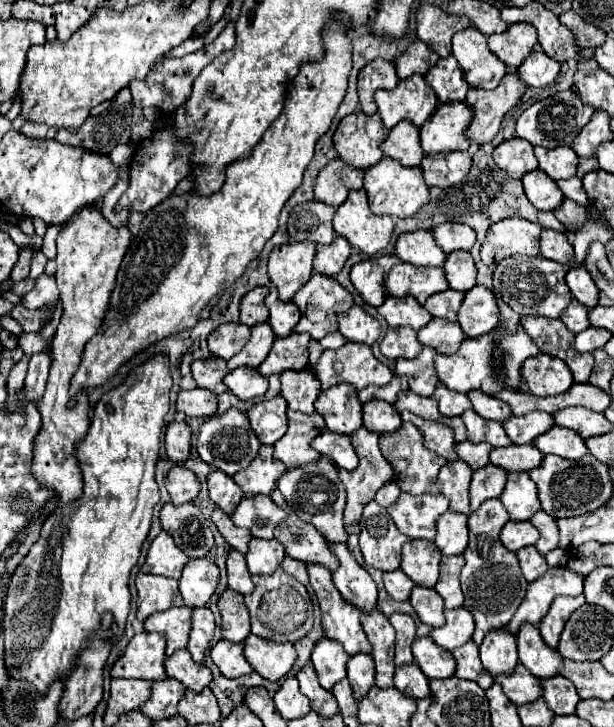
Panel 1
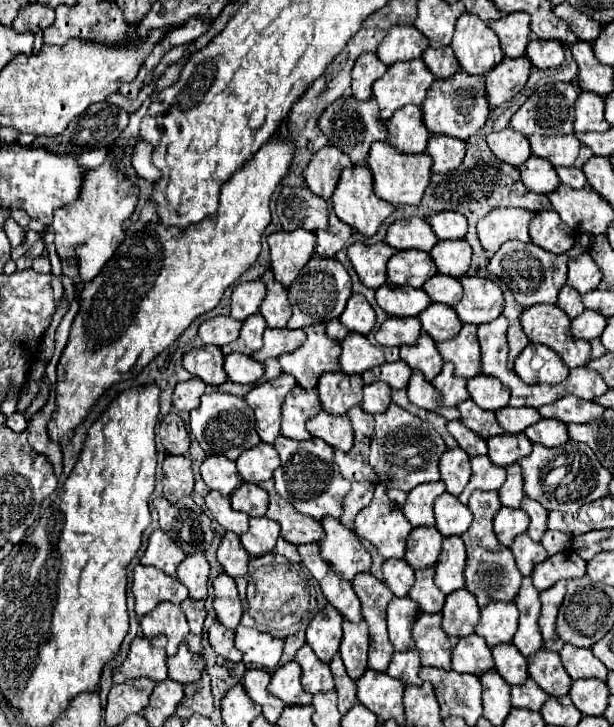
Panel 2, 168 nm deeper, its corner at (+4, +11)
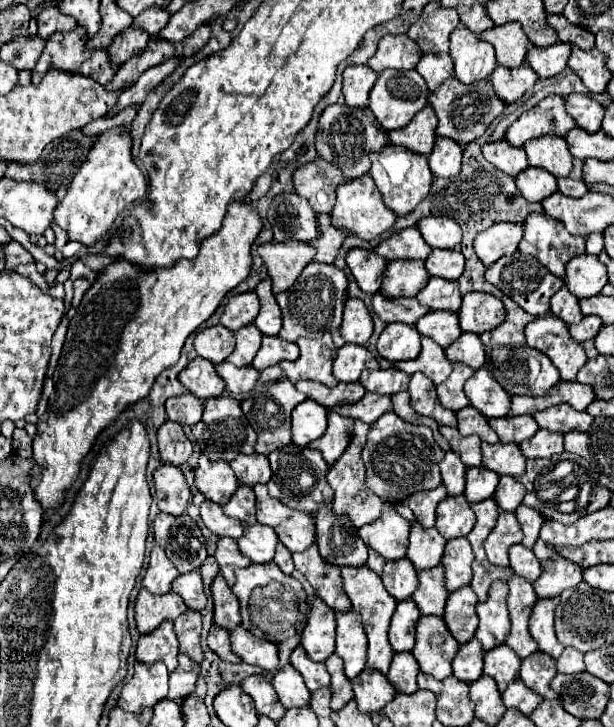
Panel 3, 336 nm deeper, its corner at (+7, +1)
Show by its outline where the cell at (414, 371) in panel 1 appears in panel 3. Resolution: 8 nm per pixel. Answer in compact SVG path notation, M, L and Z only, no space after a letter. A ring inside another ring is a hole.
M423 338L423 348L421 354L413 360L401 360L395 362L395 368L403 370L405 374L415 374L415 372L423 372L433 384L441 384L449 378L453 366L451 362L445 358L443 354L445 350L441 346L437 346L433 340Z

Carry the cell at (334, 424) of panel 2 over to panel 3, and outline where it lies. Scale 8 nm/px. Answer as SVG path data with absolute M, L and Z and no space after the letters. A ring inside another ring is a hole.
M329 410L325 434L321 438L309 442L309 448L319 450L323 454L325 462L331 466L331 462L337 462L341 458L341 454L345 452L351 436L353 436L353 420Z

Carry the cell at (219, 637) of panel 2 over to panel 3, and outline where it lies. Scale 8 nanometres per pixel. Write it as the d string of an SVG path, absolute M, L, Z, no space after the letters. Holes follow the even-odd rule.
M213 626L209 630L209 636L207 636L207 644L209 648L225 662L231 662L231 664L237 664L241 662L241 658L231 650L231 638L229 638L229 632L225 628L219 628L219 626Z

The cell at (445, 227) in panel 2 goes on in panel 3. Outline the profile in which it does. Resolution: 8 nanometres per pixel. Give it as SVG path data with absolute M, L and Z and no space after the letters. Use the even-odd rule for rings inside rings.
M427 216L417 224L425 242L431 248L459 248L461 226L445 216Z

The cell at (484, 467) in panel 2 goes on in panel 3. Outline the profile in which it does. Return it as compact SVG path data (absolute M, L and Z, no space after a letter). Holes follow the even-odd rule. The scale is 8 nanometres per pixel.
M467 468L467 488L463 496L469 504L487 500L495 494L495 488L499 484L499 476L493 470L487 468Z

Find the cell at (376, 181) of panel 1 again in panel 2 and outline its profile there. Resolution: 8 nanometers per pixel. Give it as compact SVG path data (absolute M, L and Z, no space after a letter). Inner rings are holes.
M376 142L370 148L368 168L372 170L372 176L374 176L374 194L394 206L418 204L422 200L422 194L430 180L430 166L432 166L432 160L428 160L426 154L404 154L404 152L398 152L388 142Z

